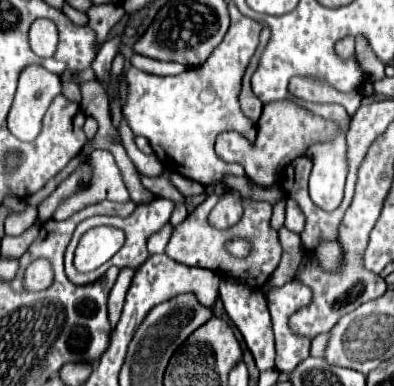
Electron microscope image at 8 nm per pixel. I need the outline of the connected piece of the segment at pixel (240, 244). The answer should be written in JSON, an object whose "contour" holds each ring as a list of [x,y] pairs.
{"contour":[[[235,238],[227,242],[227,252],[233,258],[247,258],[251,254],[251,242],[245,238]]]}

